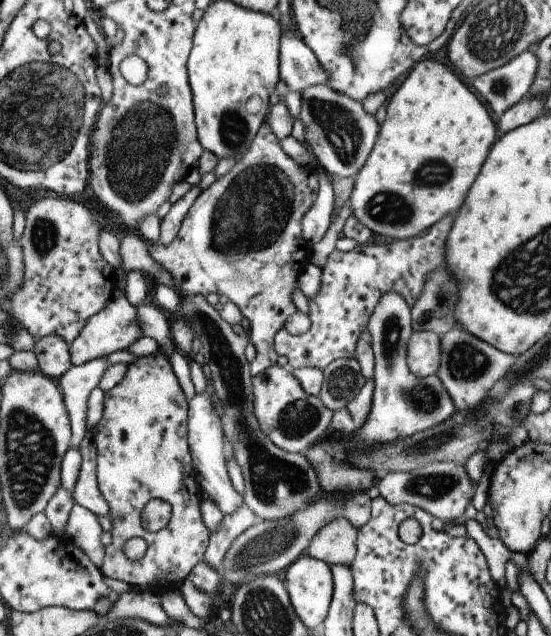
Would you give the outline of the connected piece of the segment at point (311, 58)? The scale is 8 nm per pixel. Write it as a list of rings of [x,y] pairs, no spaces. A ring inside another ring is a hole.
[[[295,28],[281,40],[281,78],[291,92],[305,92],[313,86],[327,86],[331,82],[329,70]]]

